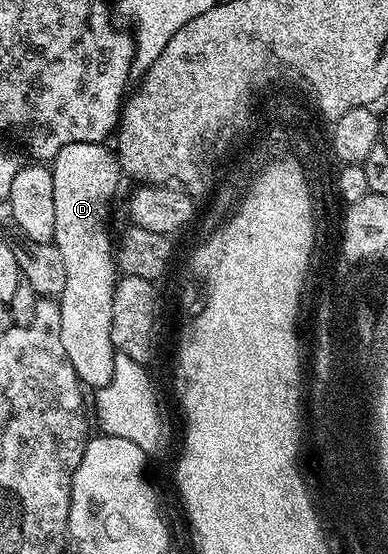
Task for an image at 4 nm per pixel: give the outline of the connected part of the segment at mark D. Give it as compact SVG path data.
M70 143L66 147L62 147L62 151L58 151L56 157L51 158L50 168L52 178L54 179L54 235L52 241L60 249L63 258L63 266L66 267L66 285L62 289L58 300L60 303L60 314L62 315L62 347L66 350L66 355L70 355L70 363L74 367L74 371L80 376L81 382L85 386L92 385L93 390L98 390L106 383L110 383L112 372L114 371L114 359L117 351L114 343L110 339L110 319L114 311L114 291L118 280L118 270L116 267L116 258L114 256L114 237L108 234L108 208L112 205L112 196L116 193L116 188L122 182L122 174L120 172L120 162L116 160L115 152L107 144L104 143Z

